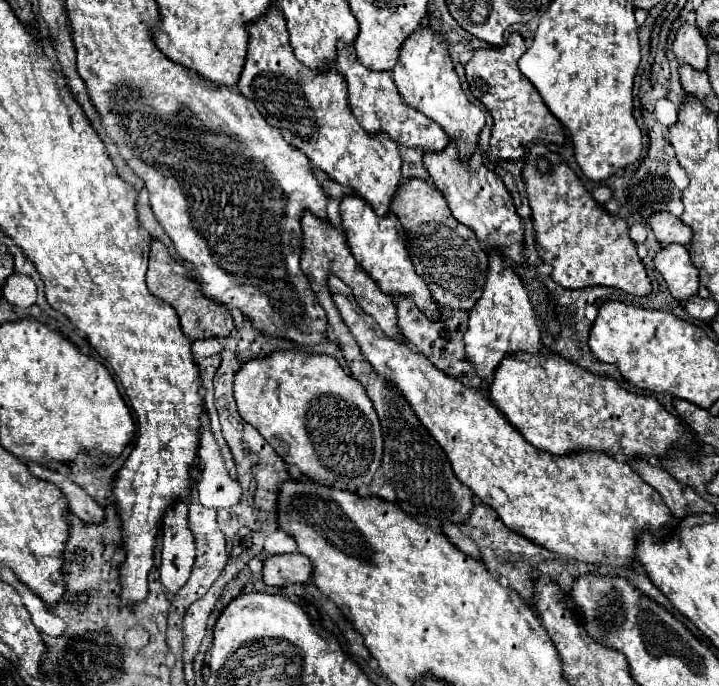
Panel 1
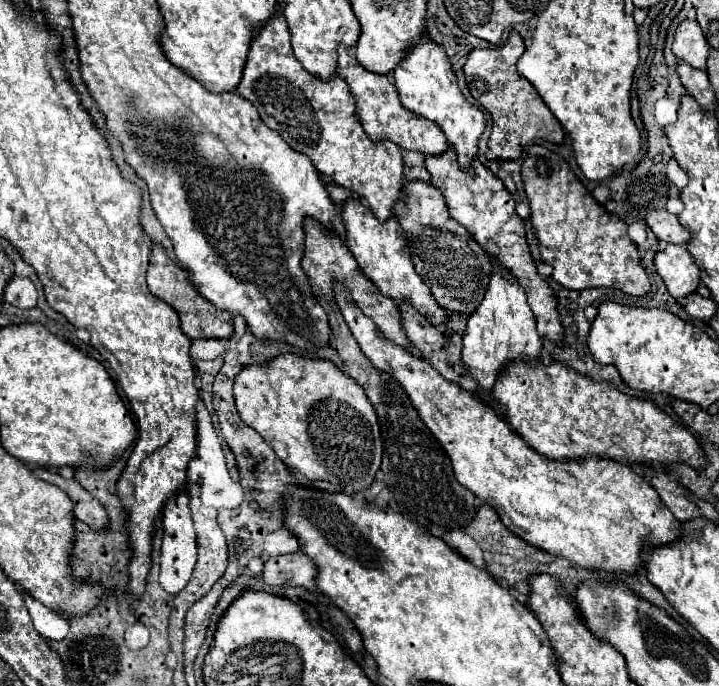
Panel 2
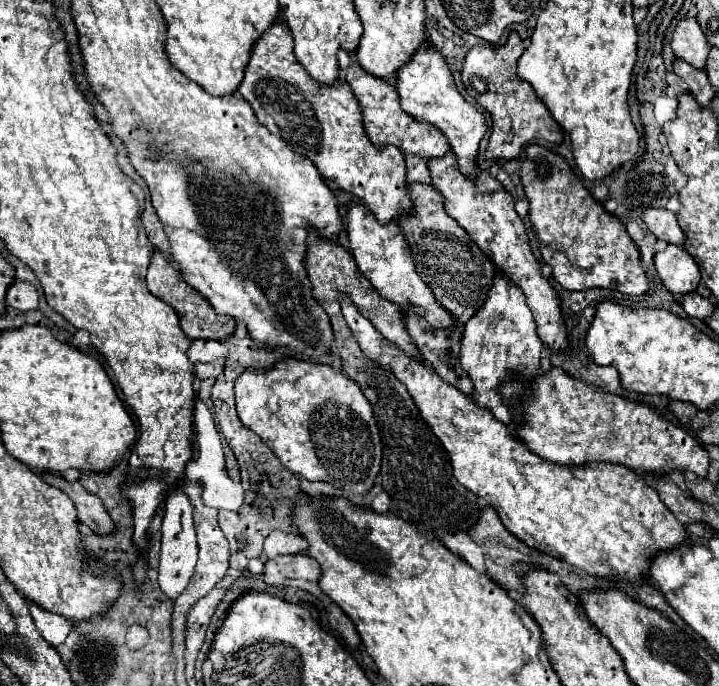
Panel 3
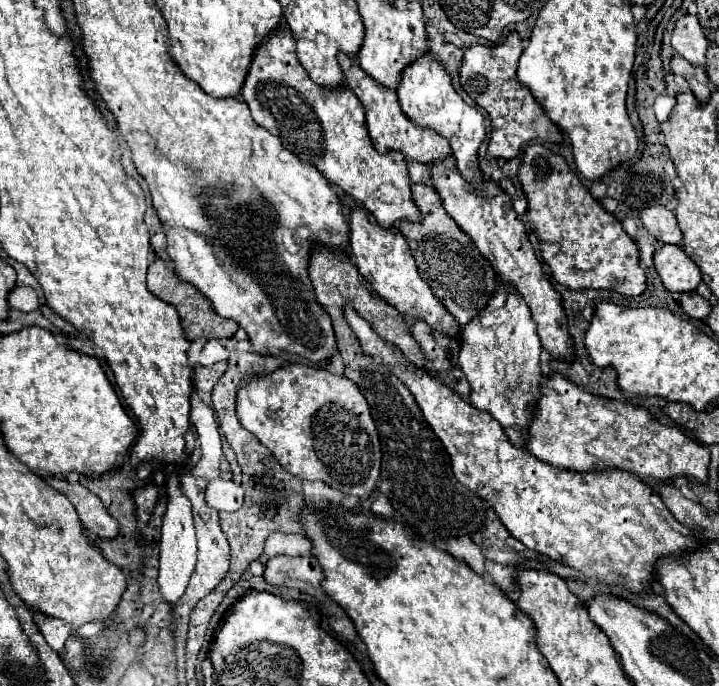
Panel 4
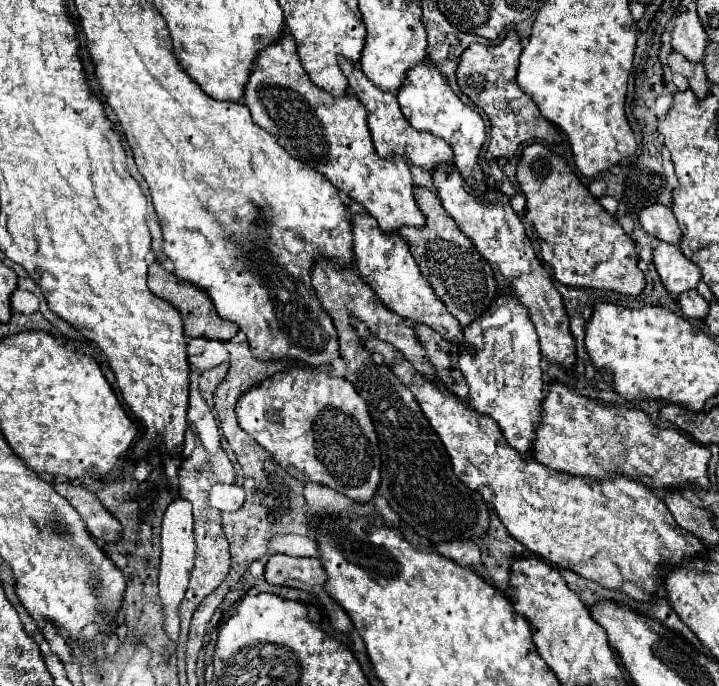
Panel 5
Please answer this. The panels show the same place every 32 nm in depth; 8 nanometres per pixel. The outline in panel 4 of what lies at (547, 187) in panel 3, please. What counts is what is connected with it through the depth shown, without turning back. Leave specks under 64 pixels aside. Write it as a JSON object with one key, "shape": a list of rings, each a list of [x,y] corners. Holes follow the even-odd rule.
{"shape":[[[542,144],[526,146],[518,180],[528,200],[528,222],[534,226],[540,240],[542,260],[552,268],[556,282],[570,290],[602,288],[626,296],[638,296],[646,290],[646,276],[638,266],[634,240],[624,232],[622,224],[592,198],[562,156]]]}

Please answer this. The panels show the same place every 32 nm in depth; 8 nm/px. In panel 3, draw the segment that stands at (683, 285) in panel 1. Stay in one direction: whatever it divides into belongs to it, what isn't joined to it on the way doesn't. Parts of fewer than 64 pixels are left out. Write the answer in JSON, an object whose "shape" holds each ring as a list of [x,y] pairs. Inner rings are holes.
{"shape":[[[668,244],[664,250],[654,254],[654,266],[664,286],[674,296],[684,296],[694,292],[700,284],[700,270],[692,256],[682,246]]]}

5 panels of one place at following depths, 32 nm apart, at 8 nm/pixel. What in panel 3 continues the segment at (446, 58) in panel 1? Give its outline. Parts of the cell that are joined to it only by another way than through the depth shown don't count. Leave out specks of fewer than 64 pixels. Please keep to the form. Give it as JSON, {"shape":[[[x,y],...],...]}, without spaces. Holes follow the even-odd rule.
{"shape":[[[424,44],[424,48],[420,48],[412,56],[412,60],[400,68],[396,88],[398,88],[396,92],[400,96],[402,110],[410,114],[414,120],[428,122],[434,128],[438,128],[448,138],[452,152],[458,158],[460,172],[468,178],[476,178],[478,176],[476,154],[478,154],[478,144],[486,134],[486,122],[484,122],[484,116],[478,112],[478,108],[472,104],[466,104],[460,92],[456,90],[450,68],[446,60],[440,56],[440,52]]]}

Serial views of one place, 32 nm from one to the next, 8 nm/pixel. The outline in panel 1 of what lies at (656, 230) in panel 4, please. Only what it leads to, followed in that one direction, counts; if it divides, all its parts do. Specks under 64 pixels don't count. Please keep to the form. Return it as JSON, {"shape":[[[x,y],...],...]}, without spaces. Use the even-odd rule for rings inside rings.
{"shape":[[[656,212],[656,216],[648,218],[648,224],[654,232],[654,236],[664,242],[664,244],[682,244],[688,246],[688,242],[692,240],[692,232],[686,224],[680,222],[680,218],[672,216],[670,212]]]}

